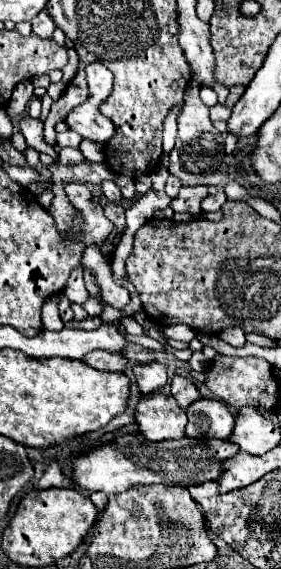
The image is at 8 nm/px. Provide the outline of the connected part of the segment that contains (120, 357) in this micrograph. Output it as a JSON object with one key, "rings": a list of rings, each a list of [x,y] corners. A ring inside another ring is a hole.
{"rings":[[[96,349],[96,351],[88,353],[82,361],[88,363],[90,367],[94,367],[94,369],[100,369],[100,371],[124,371],[126,365],[128,365],[124,351],[110,353],[110,351],[104,351],[104,349]]]}

